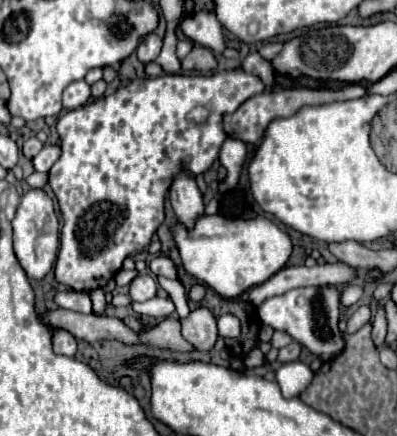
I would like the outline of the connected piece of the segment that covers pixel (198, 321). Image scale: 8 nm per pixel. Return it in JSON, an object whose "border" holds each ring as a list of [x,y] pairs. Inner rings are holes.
{"border":[[[199,307],[191,311],[185,319],[181,319],[181,335],[199,351],[213,349],[219,331],[217,331],[217,317],[211,309]]]}

